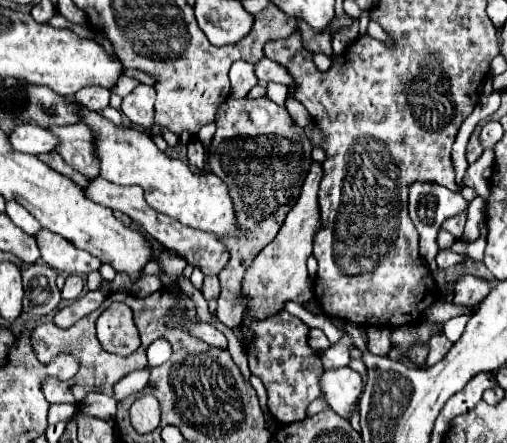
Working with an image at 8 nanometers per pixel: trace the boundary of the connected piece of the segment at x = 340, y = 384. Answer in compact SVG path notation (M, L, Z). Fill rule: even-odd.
M349 367L339 369L325 369L321 375L321 397L333 409L339 417L351 419L355 413L355 405L359 401L359 395L363 391L361 375Z

